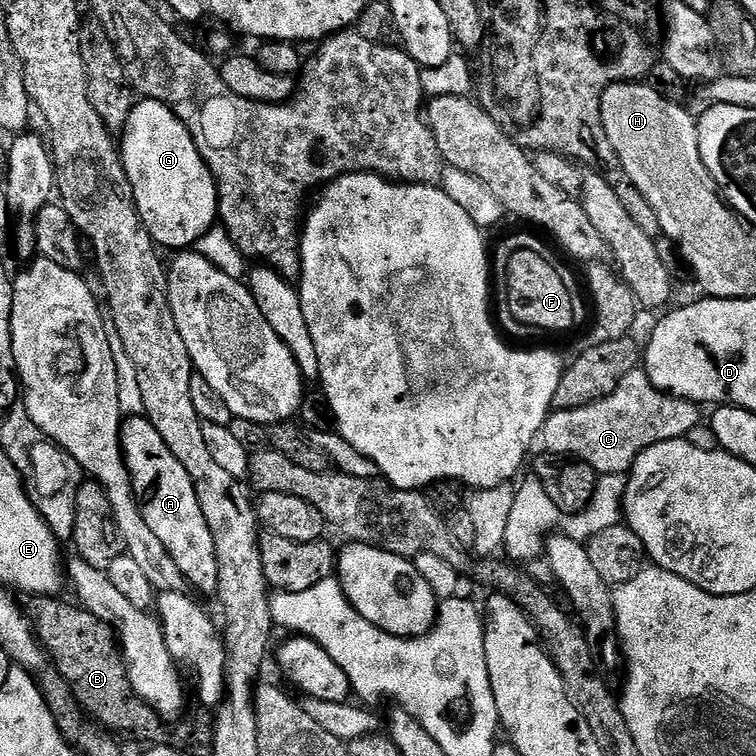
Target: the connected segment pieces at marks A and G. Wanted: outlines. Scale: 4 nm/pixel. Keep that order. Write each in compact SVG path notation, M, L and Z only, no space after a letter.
M143 415L129 416L123 421L120 429L120 451L124 454L124 465L132 479L132 494L136 497L136 503L140 505L140 513L144 515L146 526L154 530L154 538L158 538L158 542L166 546L170 558L177 564L178 570L188 584L192 583L200 592L215 593L218 558L214 550L214 534L210 534L210 526L202 514L194 482L190 474L186 474L186 466L178 462L170 446L162 440L162 434L158 434L158 430Z
M141 99L133 103L132 113L124 123L122 135L124 137L119 137L118 140L120 160L128 175L136 199L136 209L140 221L144 223L144 229L161 249L188 250L196 246L196 243L211 230L212 223L217 223L218 201L216 180L200 156L190 130L162 102Z

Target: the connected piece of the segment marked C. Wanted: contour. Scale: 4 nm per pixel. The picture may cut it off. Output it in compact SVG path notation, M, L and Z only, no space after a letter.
M637 370L626 374L622 382L606 398L602 398L593 404L587 404L581 408L571 408L565 412L556 410L544 421L542 429L542 444L553 456L566 456L586 462L598 474L618 475L627 473L632 463L642 450L654 446L658 442L667 440L682 440L687 437L694 426L702 422L701 405L693 400L683 400L677 396L669 396L667 392L660 392L650 382L650 378L643 370Z

